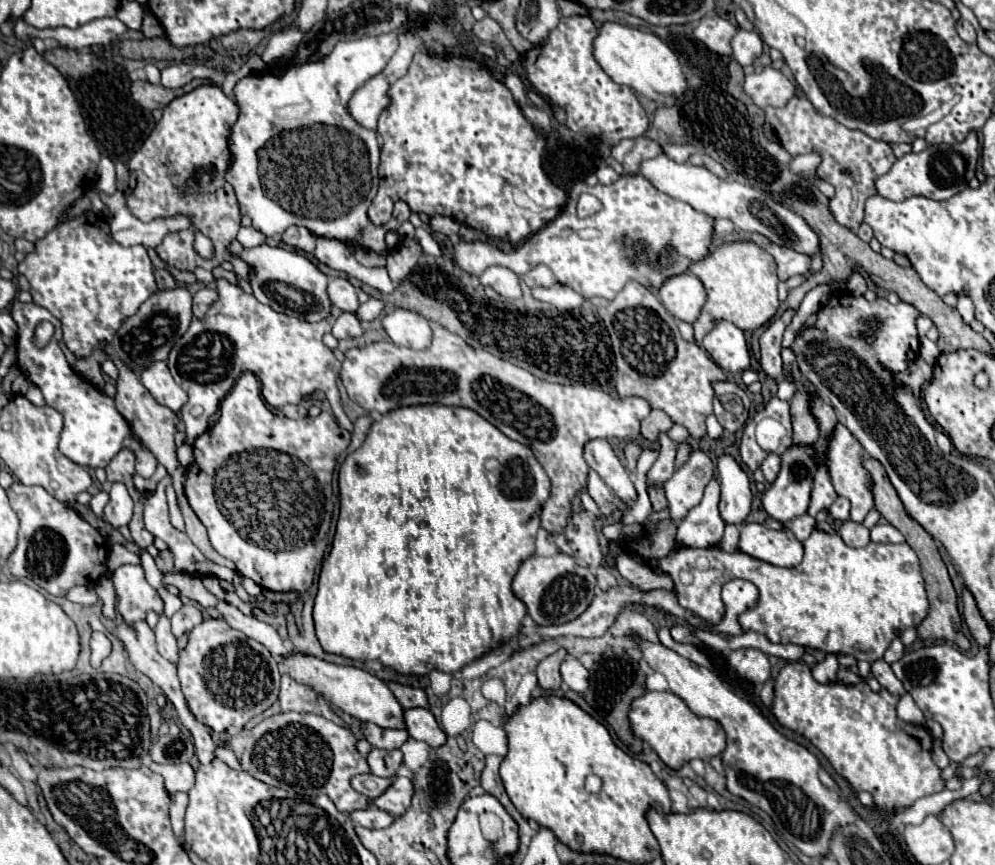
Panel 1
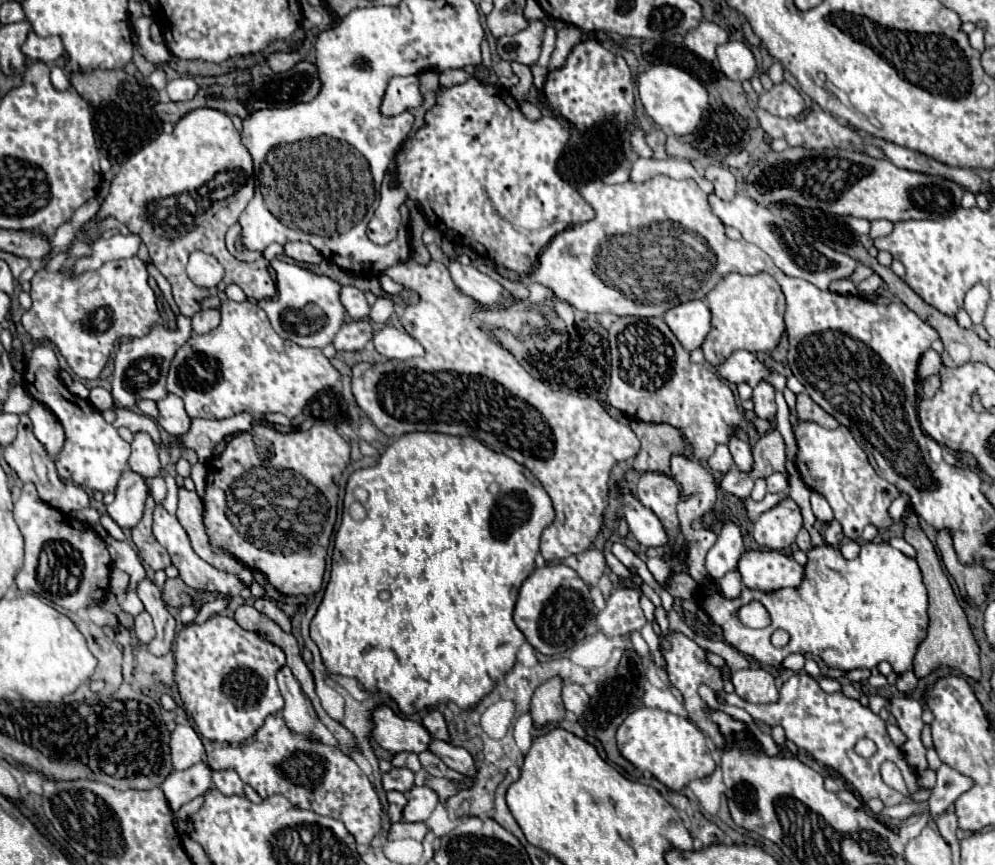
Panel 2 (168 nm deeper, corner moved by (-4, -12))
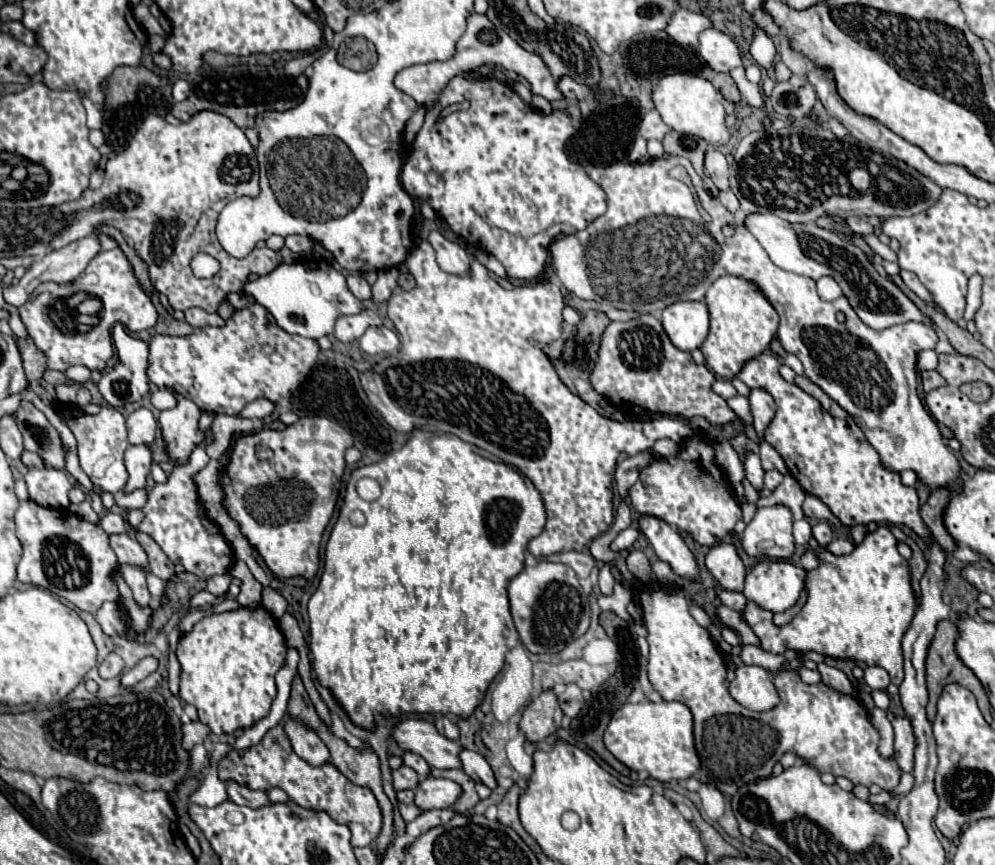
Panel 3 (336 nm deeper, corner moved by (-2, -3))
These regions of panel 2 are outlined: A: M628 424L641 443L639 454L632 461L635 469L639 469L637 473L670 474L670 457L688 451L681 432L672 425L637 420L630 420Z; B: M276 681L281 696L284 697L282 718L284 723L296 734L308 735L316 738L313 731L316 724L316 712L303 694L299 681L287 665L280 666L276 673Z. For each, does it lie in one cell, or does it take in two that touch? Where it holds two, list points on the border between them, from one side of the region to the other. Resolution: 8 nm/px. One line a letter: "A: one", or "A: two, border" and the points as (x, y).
A: one
B: one

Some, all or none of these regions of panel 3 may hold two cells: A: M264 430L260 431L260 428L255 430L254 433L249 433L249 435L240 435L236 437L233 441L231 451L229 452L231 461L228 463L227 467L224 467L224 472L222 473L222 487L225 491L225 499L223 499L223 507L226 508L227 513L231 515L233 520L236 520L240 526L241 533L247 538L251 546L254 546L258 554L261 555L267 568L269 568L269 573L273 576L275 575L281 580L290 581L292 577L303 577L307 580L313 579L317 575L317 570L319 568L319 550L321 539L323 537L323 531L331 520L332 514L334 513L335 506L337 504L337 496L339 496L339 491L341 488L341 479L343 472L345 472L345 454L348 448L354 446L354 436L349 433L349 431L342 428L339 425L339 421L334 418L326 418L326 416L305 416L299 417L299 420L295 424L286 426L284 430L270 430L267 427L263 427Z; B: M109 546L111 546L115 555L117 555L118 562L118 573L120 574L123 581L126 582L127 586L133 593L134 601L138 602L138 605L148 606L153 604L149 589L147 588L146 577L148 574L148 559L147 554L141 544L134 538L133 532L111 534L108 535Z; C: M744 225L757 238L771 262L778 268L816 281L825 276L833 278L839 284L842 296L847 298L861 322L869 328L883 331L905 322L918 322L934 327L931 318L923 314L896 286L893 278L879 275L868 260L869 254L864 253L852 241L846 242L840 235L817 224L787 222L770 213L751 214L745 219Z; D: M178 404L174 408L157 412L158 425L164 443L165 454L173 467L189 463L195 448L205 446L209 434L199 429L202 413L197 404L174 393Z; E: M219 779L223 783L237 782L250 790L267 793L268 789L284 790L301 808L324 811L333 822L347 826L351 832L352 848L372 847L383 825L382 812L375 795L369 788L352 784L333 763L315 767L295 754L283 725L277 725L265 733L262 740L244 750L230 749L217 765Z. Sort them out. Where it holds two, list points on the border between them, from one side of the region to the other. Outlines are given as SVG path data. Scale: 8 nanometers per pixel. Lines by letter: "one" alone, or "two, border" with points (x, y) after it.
A: one
B: two, border (120, 565), (139, 565), (147, 571)
C: one
D: one
E: one

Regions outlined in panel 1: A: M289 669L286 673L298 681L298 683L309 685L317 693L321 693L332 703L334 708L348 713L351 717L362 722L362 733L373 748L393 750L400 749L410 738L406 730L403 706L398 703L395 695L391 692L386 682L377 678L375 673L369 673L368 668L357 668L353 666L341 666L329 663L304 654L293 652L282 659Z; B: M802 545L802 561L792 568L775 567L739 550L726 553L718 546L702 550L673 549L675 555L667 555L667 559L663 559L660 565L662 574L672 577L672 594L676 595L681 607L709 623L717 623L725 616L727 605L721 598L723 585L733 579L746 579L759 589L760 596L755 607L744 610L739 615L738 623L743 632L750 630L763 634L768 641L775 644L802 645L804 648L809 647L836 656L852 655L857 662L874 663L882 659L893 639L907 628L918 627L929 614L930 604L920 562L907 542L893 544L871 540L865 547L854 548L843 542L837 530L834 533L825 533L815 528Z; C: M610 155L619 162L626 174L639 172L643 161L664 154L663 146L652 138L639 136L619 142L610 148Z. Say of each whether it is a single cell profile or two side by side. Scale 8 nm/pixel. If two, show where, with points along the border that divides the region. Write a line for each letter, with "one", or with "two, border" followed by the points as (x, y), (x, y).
A: two, border (362, 723), (372, 722), (382, 728), (405, 730)
B: one
C: one

